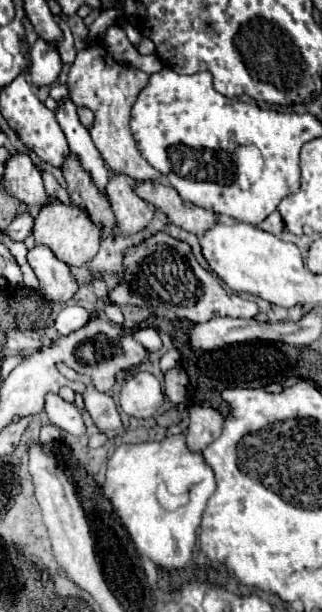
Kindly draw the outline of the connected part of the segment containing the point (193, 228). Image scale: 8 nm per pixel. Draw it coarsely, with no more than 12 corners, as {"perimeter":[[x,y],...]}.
{"perimeter":[[141,182],[135,192],[161,208],[175,226],[203,236],[213,210],[179,198],[173,186]]}

